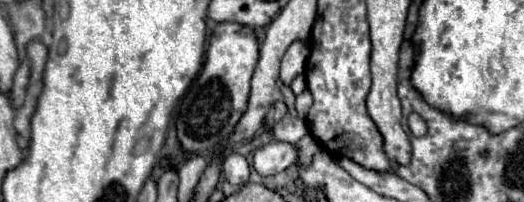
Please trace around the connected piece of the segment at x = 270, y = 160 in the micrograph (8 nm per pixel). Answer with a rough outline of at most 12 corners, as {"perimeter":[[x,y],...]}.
{"perimeter":[[271,141],[253,155],[259,175],[275,175],[297,161],[291,143]]}

